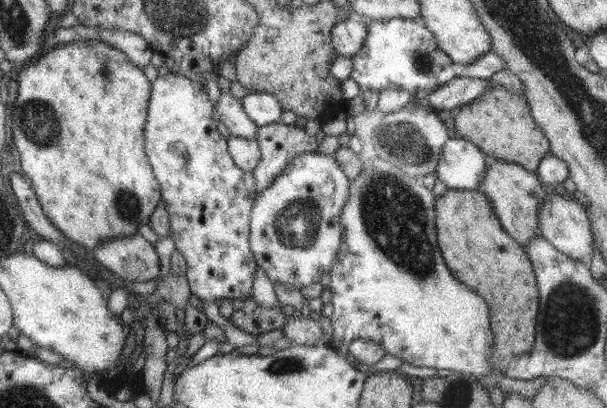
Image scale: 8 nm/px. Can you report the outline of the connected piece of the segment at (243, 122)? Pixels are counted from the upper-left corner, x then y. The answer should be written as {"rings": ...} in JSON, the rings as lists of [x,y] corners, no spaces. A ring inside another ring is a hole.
{"rings":[[[221,93],[216,108],[218,120],[227,127],[229,135],[246,140],[255,139],[258,127],[245,115],[240,99],[234,98],[230,93]]]}

